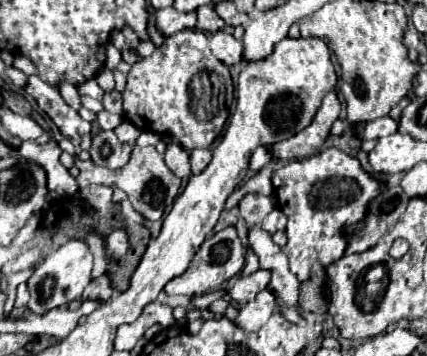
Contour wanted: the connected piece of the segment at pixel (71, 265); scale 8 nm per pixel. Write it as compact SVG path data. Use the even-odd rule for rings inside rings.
M79 239L67 241L65 245L55 249L49 257L45 257L35 267L33 275L27 279L27 289L31 293L27 309L31 313L47 313L49 309L55 309L79 299L85 287L91 283L91 267L93 267L93 255L89 247Z

